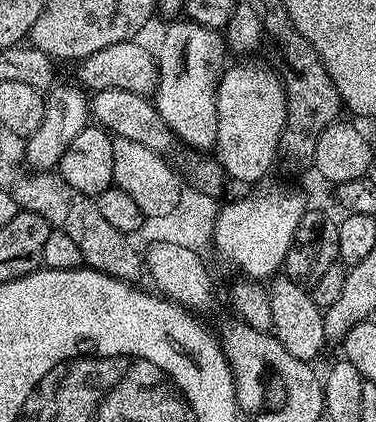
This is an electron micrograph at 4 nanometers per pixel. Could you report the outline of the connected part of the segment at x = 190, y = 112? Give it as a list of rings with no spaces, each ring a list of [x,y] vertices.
[[[178,22],[169,24],[171,27],[162,35],[162,44],[156,47],[158,90],[152,102],[175,136],[186,142],[183,144],[192,149],[210,149],[216,141],[216,101],[222,73],[228,66],[228,48],[225,38],[215,28]]]

